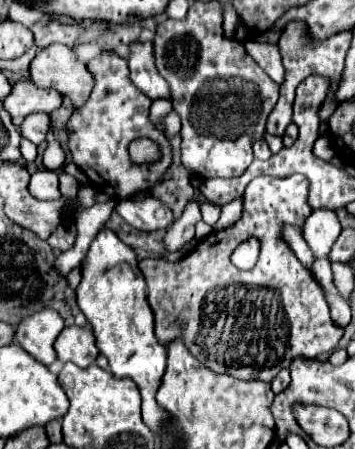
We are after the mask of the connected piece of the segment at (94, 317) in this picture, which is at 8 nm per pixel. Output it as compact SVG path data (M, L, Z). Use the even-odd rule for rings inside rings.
M103 227L89 245L81 261L81 283L75 293L79 309L91 323L97 349L109 361L111 373L115 377L129 377L137 383L143 397L143 421L151 431L161 433L161 425L169 415L157 405L155 393L165 373L167 349L155 337L153 313L147 303L147 287L143 273L137 267L135 251L111 229Z

